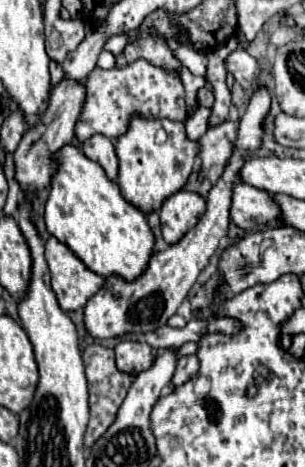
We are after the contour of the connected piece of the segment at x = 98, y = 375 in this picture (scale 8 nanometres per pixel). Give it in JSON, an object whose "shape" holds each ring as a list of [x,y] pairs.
{"shape":[[[104,342],[90,344],[82,354],[84,366],[86,366],[86,378],[88,378],[88,392],[90,392],[90,422],[84,434],[84,446],[92,448],[92,444],[108,430],[108,426],[114,422],[118,406],[128,394],[128,388],[132,384],[132,378],[128,374],[122,374],[114,364],[114,350]]]}

